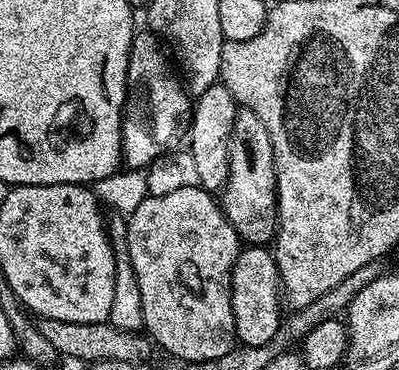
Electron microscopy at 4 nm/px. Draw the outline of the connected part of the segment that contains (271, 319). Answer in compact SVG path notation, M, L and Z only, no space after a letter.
M263 245L242 248L231 270L231 304L235 337L245 347L266 347L273 341L281 322L281 284L274 254Z

